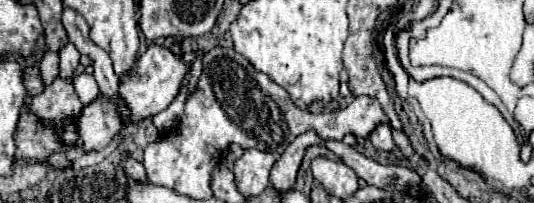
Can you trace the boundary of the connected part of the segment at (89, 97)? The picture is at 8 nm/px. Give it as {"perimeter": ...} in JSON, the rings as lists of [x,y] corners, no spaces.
{"perimeter":[[[80,74],[78,78],[74,78],[74,88],[82,100],[82,104],[90,104],[96,98],[96,80],[90,74]]]}

